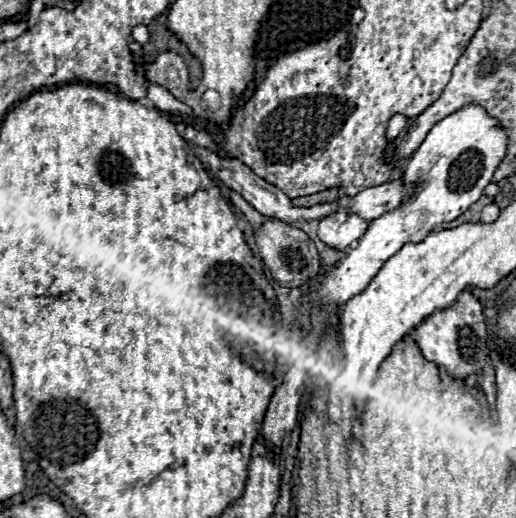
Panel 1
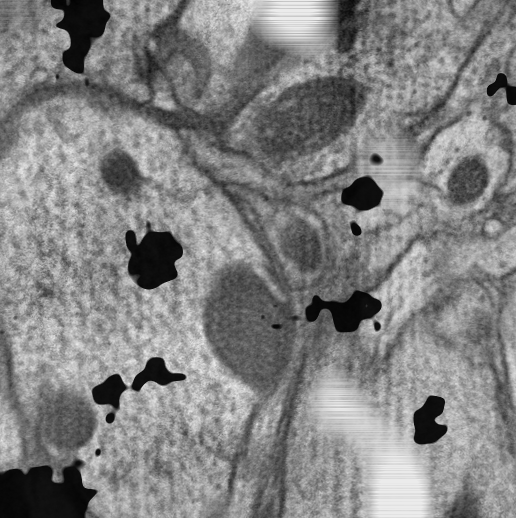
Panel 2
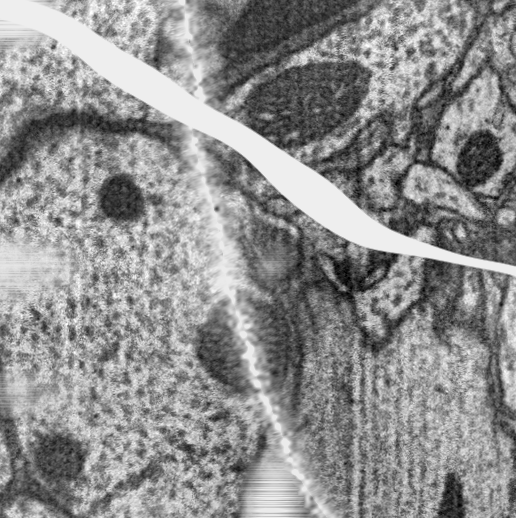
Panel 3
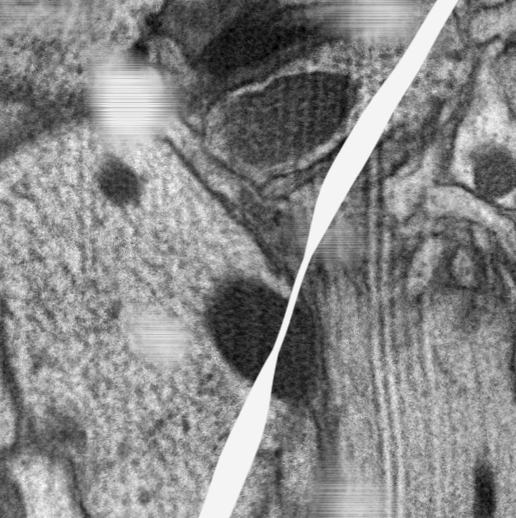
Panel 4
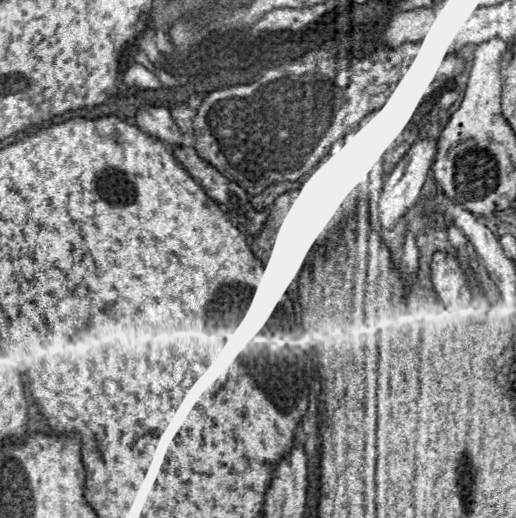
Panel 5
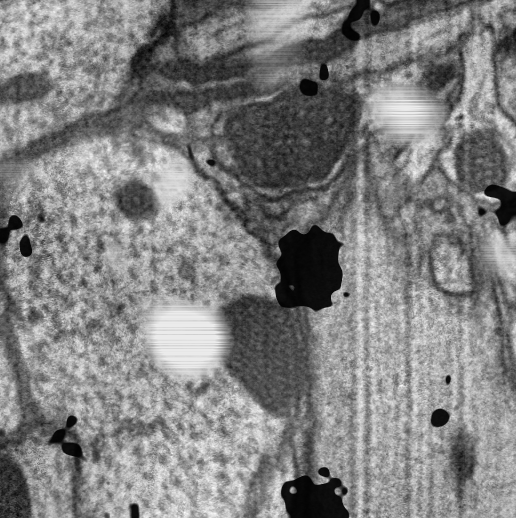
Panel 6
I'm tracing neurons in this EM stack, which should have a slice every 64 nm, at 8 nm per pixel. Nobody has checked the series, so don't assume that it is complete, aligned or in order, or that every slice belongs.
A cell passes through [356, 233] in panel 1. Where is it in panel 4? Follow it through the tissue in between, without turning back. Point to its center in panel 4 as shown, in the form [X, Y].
[404, 190]

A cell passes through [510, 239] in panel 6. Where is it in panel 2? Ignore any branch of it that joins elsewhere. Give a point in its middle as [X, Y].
[494, 227]

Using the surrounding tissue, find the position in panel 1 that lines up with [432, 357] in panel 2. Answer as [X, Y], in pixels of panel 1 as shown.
[422, 373]

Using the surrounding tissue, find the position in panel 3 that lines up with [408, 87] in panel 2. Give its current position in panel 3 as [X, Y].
[412, 69]

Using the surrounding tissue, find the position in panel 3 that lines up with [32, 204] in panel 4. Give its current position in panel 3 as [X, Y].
[35, 235]

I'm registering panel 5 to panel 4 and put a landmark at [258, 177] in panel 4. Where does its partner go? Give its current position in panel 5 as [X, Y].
[251, 185]

